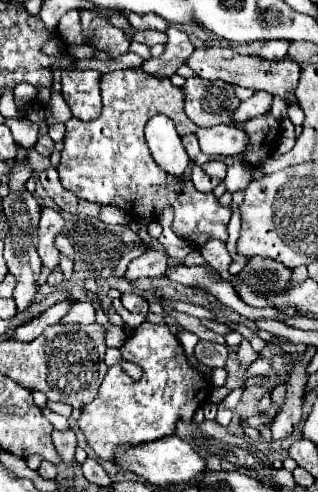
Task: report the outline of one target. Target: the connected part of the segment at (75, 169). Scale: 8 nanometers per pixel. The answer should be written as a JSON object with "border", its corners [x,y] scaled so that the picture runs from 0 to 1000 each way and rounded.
{"border":[[[437,136],[330,148],[318,157],[318,173],[318,238],[274,250],[223,238],[204,250],[204,303],[192,307],[192,331],[179,339],[192,376],[211,388],[236,392],[248,404],[311,417],[362,417],[399,429],[418,445],[494,449],[519,421],[544,421],[550,441],[538,465],[557,482],[594,486],[601,478],[645,474],[657,486],[714,490],[714,453],[726,441],[726,425],[689,417],[670,392],[632,392],[607,380],[601,368],[531,360],[513,343],[500,343],[456,291],[450,262],[481,234],[513,230],[550,246],[563,274],[613,270],[638,311],[701,319],[745,319],[770,311],[783,291],[777,270],[752,254],[689,254],[664,262],[619,258],[601,242],[588,242],[575,226],[575,181],[538,173],[531,157],[500,161]]]}

